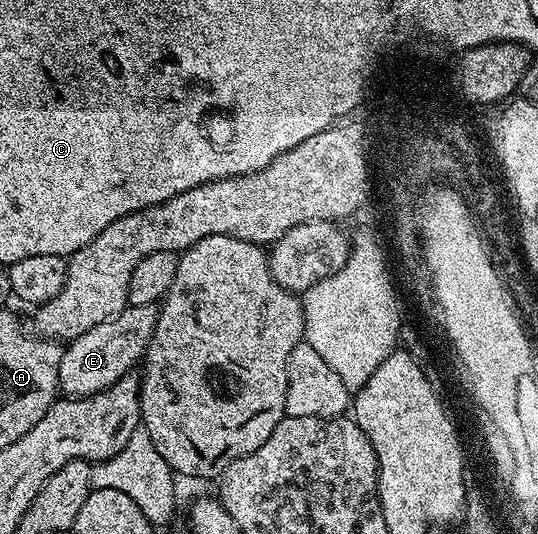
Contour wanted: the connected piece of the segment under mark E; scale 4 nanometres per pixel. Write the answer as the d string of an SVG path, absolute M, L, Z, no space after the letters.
M132 305L104 323L96 323L92 331L75 337L65 346L60 359L58 388L67 398L87 397L104 391L131 372L134 364L141 362L146 355L152 335L158 322L158 305Z

